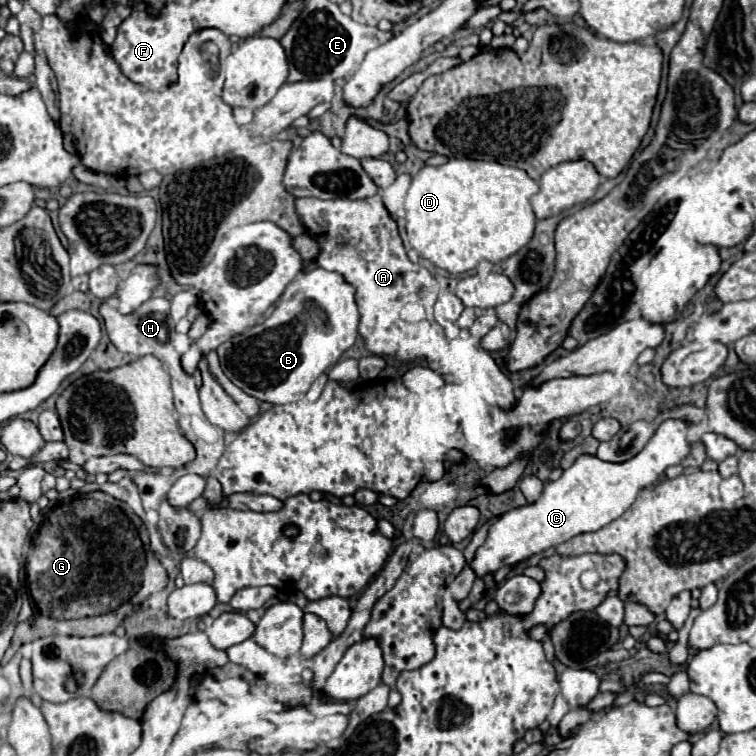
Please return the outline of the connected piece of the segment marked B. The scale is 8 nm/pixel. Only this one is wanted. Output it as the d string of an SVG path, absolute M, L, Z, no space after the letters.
M315 268L307 274L297 276L287 286L287 294L289 298L299 296L303 304L303 312L295 316L295 320L283 320L281 316L279 320L275 320L275 314L273 314L273 320L267 318L263 324L249 328L247 332L223 342L217 348L221 368L231 378L231 382L237 384L247 394L255 396L257 400L269 400L271 404L289 404L289 402L299 400L311 388L311 384L315 382L319 374L323 374L329 366L335 366L339 362L343 352L355 344L357 334L359 334L357 332L359 312L357 312L355 292L351 284L345 284L345 280L341 280L339 272Z

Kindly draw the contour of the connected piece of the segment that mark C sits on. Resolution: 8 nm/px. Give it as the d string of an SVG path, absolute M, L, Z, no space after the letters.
M681 418L661 422L645 448L633 456L633 460L625 460L625 464L609 464L591 454L579 456L559 480L545 484L543 494L535 504L525 504L499 516L499 520L489 528L485 544L477 548L471 568L477 572L477 576L485 576L499 570L503 564L517 566L577 534L597 532L599 528L607 526L627 512L643 488L659 482L669 466L681 464L681 460L691 452L691 444L685 438L689 426L691 424Z

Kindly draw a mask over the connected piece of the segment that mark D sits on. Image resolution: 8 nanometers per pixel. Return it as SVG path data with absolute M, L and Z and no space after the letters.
M455 158L443 166L423 166L405 200L409 244L421 258L451 274L473 270L483 260L507 260L533 236L535 214L529 200L537 192L537 182L525 170L499 162Z

